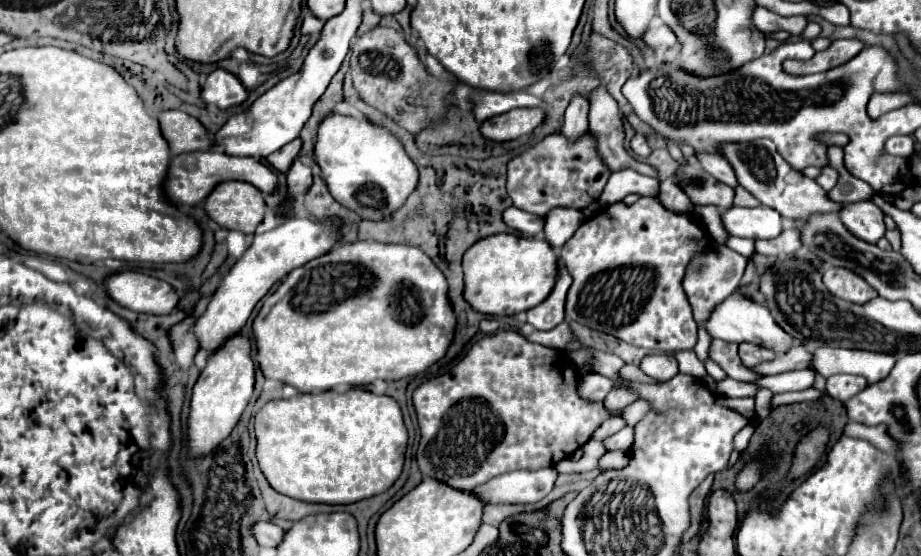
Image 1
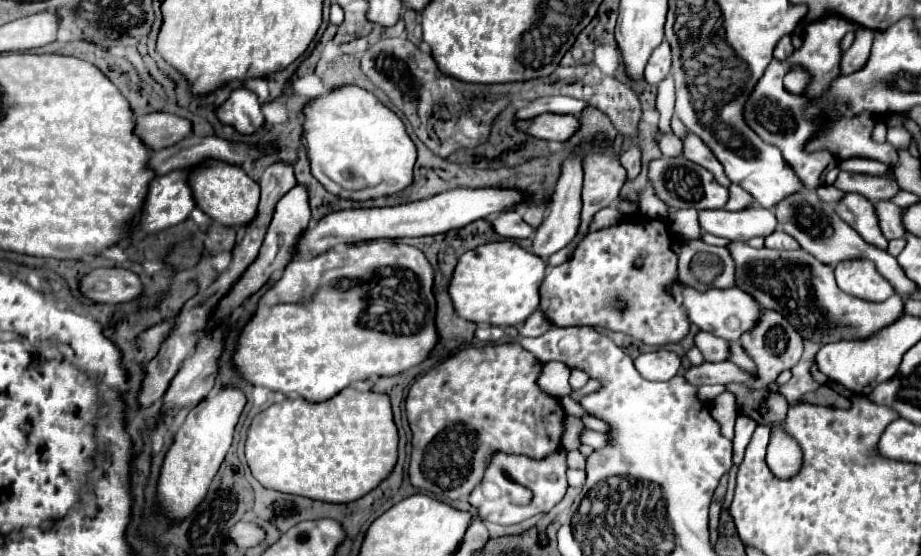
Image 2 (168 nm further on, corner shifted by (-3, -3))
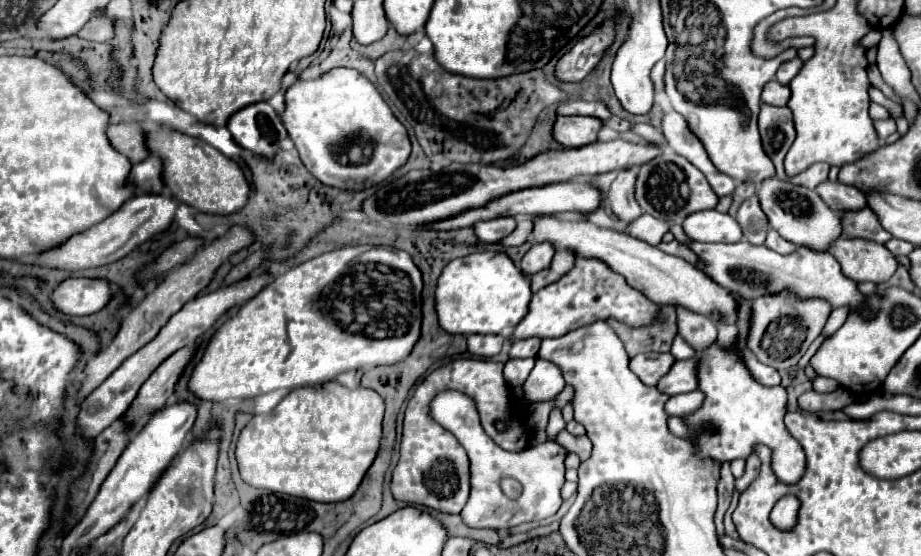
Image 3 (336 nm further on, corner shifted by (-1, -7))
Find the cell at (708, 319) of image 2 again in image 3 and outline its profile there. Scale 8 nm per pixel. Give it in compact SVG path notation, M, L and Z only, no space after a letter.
M539 216L533 222L531 240L535 244L549 242L555 250L571 250L577 258L597 258L605 262L613 272L621 274L633 288L643 292L649 300L657 304L681 304L693 312L701 312L703 316L711 316L711 312L719 312L729 320L737 318L737 300L723 290L719 284L713 284L705 272L697 270L693 264L685 262L679 256L669 256L655 246L649 246L643 240L637 240L625 232L603 228L587 218L579 220L561 220L555 216Z

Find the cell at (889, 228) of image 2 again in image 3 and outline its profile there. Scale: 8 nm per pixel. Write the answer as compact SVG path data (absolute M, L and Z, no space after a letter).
M869 208L839 212L839 216L843 226L843 232L841 232L843 238L869 238L879 244L885 244L887 240L891 240L891 234L883 230L877 216Z

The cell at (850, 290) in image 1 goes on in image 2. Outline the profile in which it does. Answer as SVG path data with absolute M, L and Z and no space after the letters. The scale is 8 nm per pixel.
M849 260L839 264L835 268L835 280L843 292L867 302L883 302L893 294L891 284L887 284L887 280L867 264L867 260Z

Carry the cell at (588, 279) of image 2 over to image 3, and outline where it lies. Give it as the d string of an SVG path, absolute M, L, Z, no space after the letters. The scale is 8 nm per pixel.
M575 260L575 268L571 268L557 284L551 284L547 288L543 288L541 292L537 292L531 298L529 304L529 312L527 316L515 326L515 330L509 336L509 342L517 342L517 340L525 340L525 338L559 338L565 332L571 332L573 328L585 326L593 320L599 318L617 318L629 326L645 326L655 322L657 318L657 306L645 298L641 292L637 292L635 288L631 288L623 276L617 276L617 272L613 272L611 268L605 268L605 264L601 264L601 260Z

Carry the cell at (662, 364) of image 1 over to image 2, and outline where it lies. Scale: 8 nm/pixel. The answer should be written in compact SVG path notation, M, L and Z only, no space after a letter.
M657 350L649 354L641 354L635 360L635 368L641 372L645 380L665 382L681 372L681 358L669 350Z

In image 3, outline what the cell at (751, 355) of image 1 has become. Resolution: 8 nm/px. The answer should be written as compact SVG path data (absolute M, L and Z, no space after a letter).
M789 290L779 294L765 294L753 300L751 332L747 348L757 356L759 362L773 366L775 370L789 370L807 352L811 342L823 332L823 326L831 314L831 304L823 298L799 300Z

